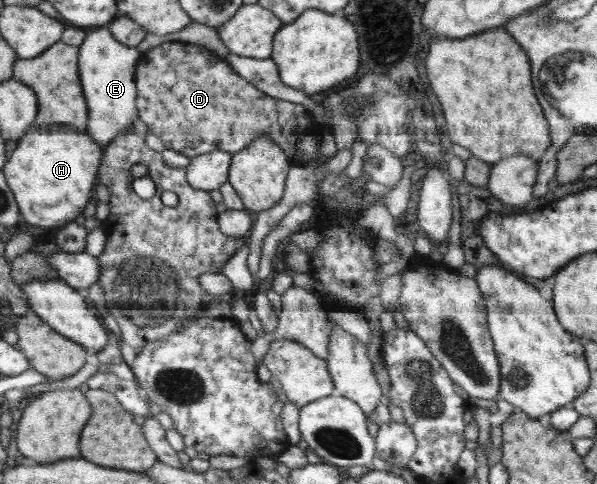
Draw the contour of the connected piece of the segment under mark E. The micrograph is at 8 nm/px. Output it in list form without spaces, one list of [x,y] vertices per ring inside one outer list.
[[[108,26],[98,31],[91,29],[79,48],[82,49],[82,85],[86,85],[86,97],[90,97],[90,129],[86,132],[104,147],[123,133],[145,138],[147,125],[137,111],[136,71],[140,50],[118,42]]]

